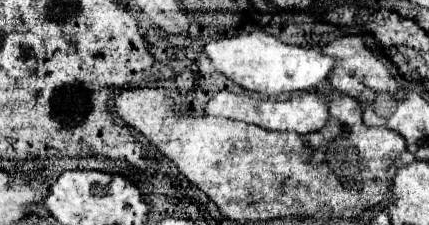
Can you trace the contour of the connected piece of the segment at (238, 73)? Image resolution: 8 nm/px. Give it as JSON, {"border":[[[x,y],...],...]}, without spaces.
{"border":[[[261,30],[243,32],[231,38],[219,38],[205,46],[205,52],[213,66],[223,72],[235,84],[255,90],[263,96],[279,96],[285,92],[299,92],[319,88],[329,82],[331,70],[337,66],[337,58],[321,54],[313,48],[299,48],[291,44],[283,44],[271,34]]]}

